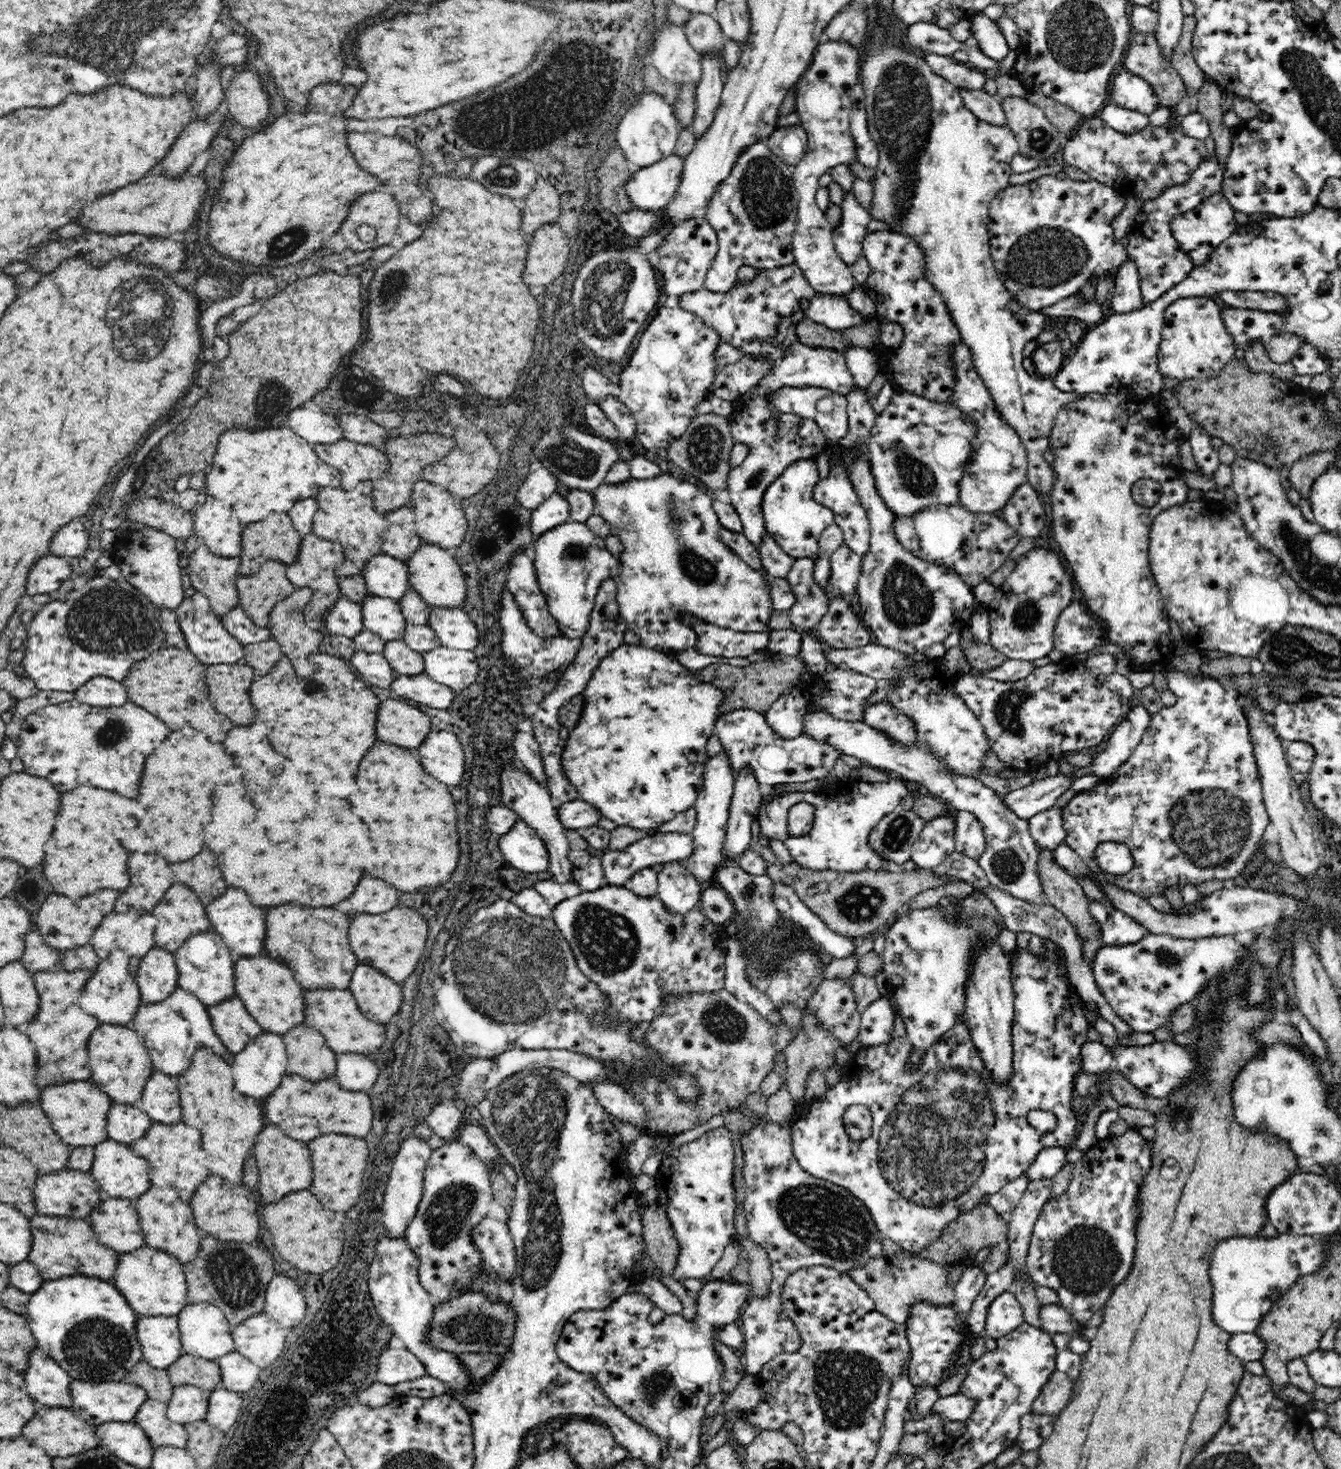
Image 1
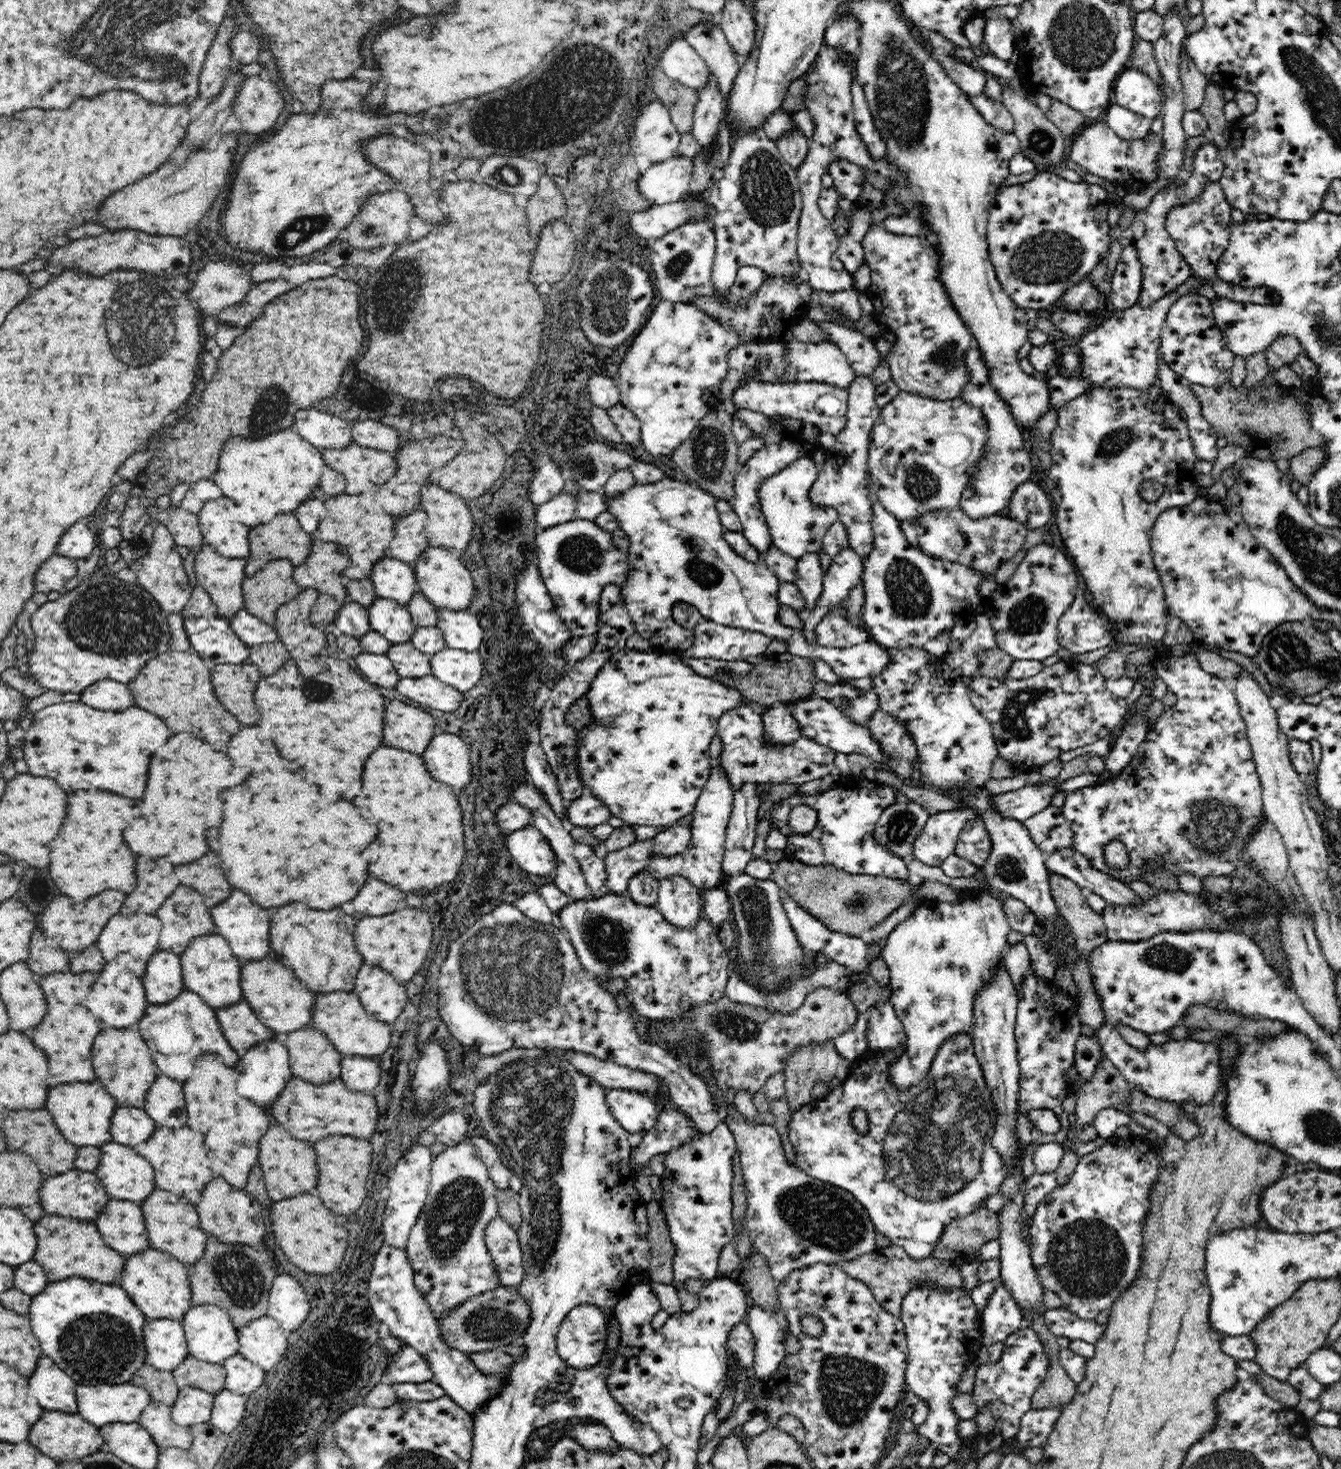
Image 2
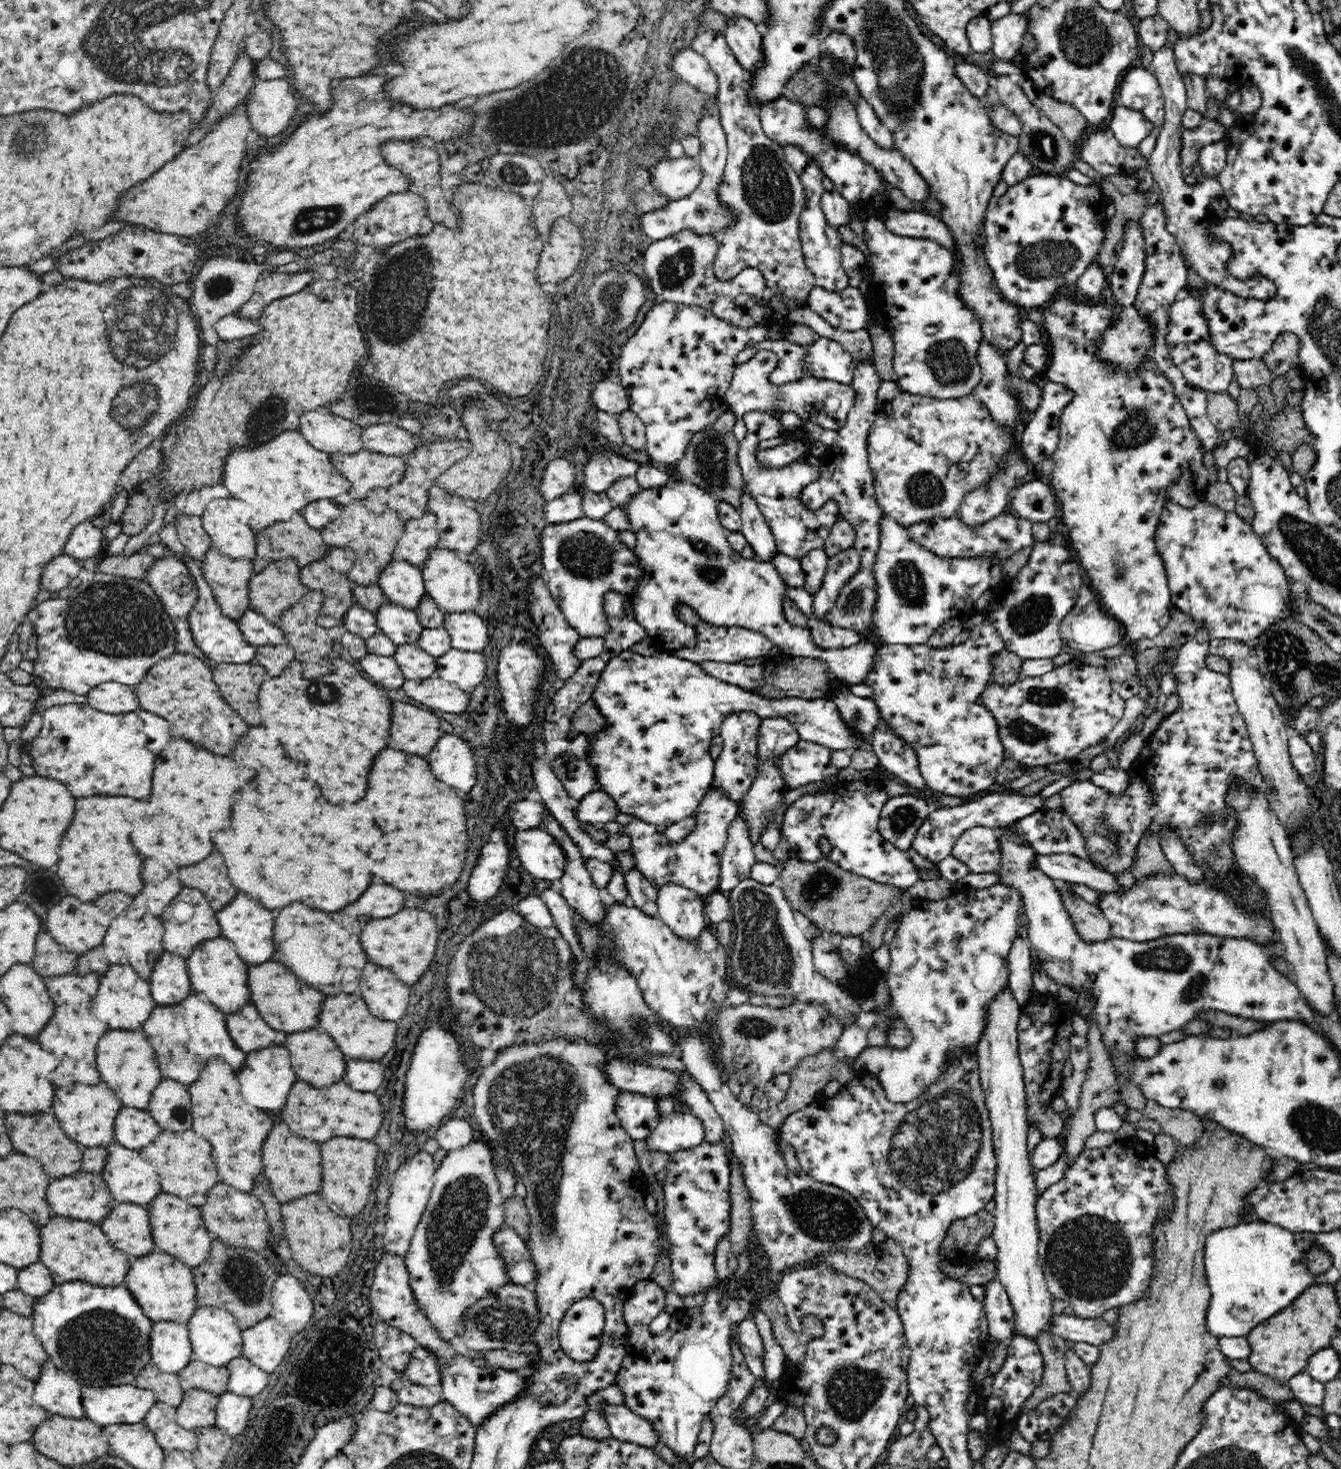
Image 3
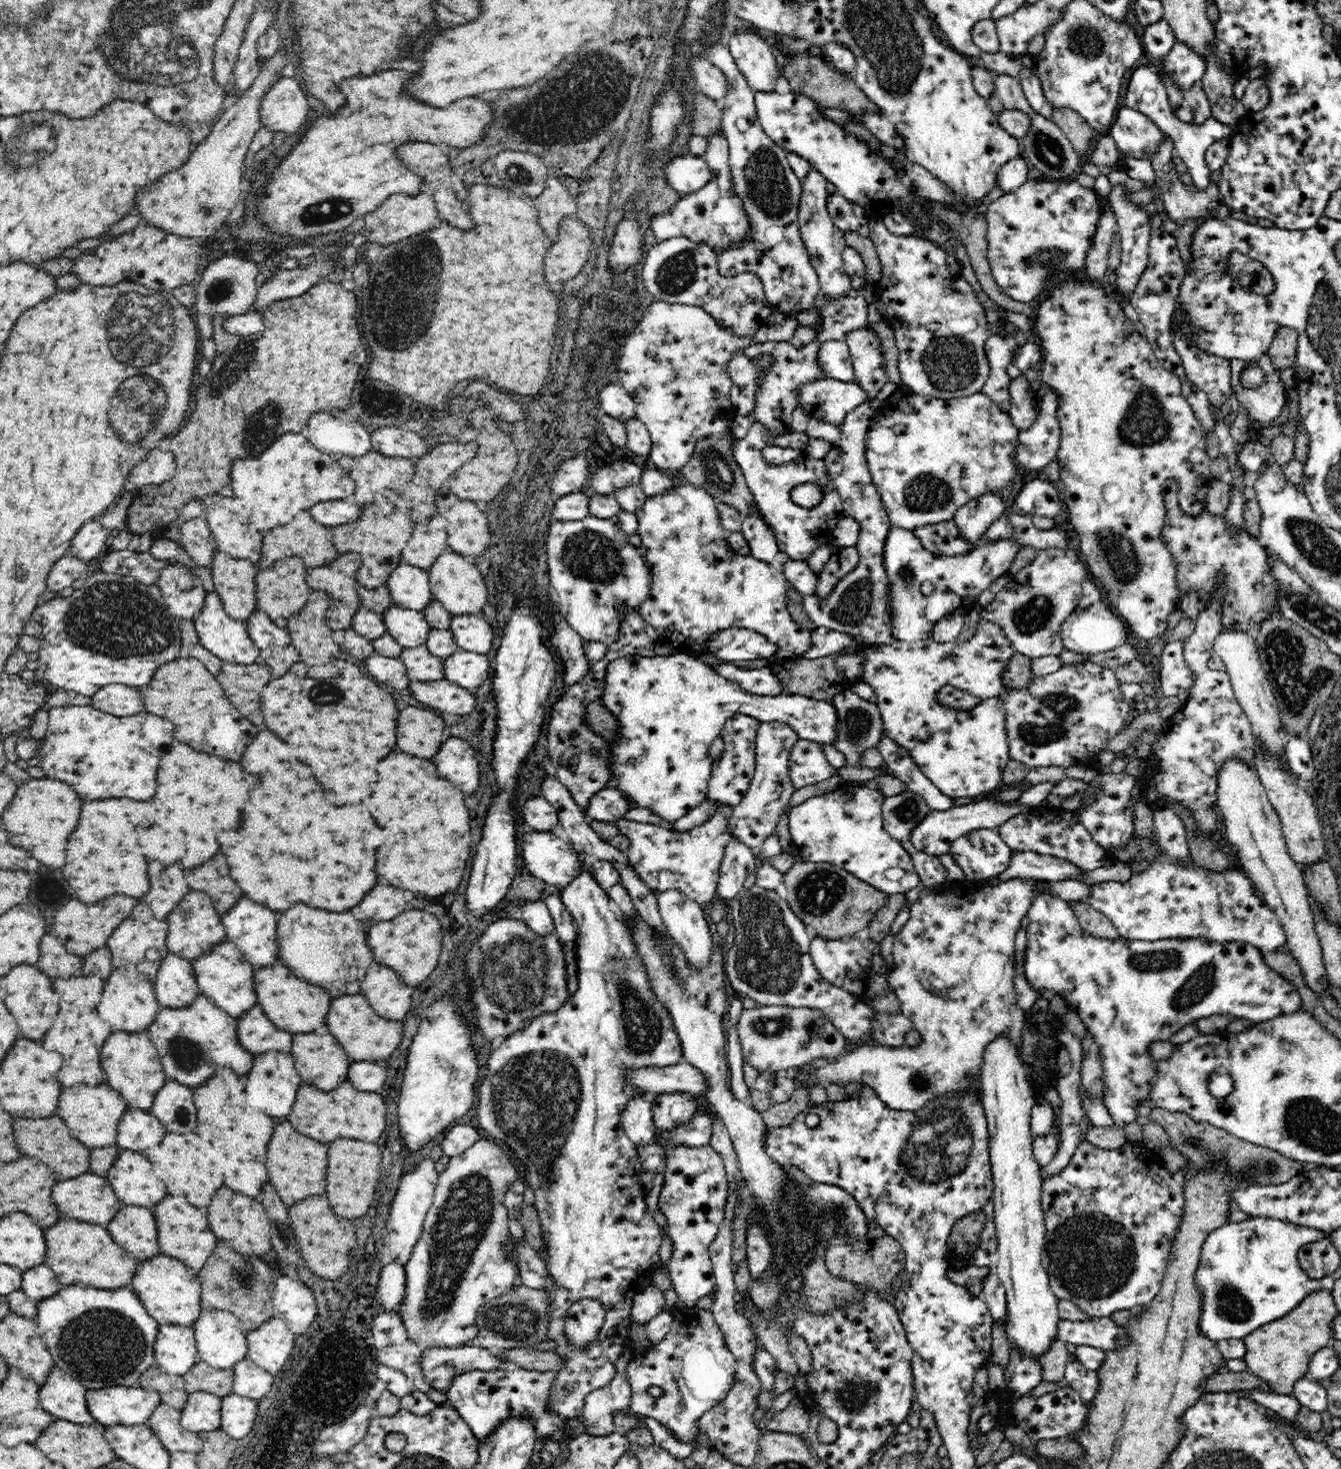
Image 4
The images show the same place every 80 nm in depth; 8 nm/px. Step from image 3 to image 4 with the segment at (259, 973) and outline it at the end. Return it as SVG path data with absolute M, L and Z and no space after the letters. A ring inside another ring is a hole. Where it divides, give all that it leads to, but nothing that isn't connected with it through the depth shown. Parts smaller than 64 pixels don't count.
M280 962L254 968L254 988L257 1005L279 1030L294 1036L299 1033L314 1033L323 1025L327 1026L327 1014L334 997L324 988L296 977Z

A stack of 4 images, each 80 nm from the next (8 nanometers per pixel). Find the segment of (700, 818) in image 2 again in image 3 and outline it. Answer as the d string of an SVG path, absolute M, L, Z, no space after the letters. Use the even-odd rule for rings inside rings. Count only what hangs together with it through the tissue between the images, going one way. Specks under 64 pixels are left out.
M710 788L705 794L704 801L695 813L695 827L686 838L679 843L665 844L664 833L644 821L630 821L620 824L617 821L606 822L600 826L612 833L623 832L631 838L635 869L639 870L650 882L660 887L672 883L684 885L704 898L713 891L719 890L721 881L721 856L726 846L730 822L738 813L738 804L726 797L726 794Z

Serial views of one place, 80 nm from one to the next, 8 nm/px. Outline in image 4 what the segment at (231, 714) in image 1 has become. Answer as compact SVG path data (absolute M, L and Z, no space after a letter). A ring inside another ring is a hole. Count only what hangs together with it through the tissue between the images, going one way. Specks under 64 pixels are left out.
M225 662L215 677L222 685L226 697L243 716L254 724L260 724L262 722L261 692L264 686L273 679L270 674L270 665Z

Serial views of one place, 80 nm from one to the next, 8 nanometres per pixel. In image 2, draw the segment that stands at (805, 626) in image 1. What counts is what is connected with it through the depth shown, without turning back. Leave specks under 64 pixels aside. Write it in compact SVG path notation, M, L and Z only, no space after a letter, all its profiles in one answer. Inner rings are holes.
M806 554L797 559L795 568L795 586L803 595L802 610L798 610L798 616L804 620L810 612L813 612L817 606L817 600L822 596L823 579L825 574L822 572L819 554Z

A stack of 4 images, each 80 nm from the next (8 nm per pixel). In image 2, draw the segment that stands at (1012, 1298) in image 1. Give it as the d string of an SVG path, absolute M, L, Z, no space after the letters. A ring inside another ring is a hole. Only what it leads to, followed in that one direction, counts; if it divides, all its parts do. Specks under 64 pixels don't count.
M998 1285L981 1312L981 1344L986 1347L1006 1340L1024 1326L1023 1312L1009 1290Z

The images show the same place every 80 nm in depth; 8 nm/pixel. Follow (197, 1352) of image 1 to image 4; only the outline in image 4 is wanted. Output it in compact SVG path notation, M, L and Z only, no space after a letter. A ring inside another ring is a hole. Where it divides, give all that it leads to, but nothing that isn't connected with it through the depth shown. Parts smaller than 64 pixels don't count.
M202 1310L191 1328L194 1329L198 1361L224 1370L233 1369L236 1362L247 1357L247 1331L230 1311Z

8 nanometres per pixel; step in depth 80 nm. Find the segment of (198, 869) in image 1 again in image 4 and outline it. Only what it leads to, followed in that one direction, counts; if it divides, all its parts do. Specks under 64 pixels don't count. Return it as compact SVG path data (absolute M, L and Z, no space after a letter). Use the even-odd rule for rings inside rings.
M216 854L202 866L194 870L186 870L184 874L190 884L189 887L206 893L220 915L226 914L244 896L242 888L230 878L228 862L222 854Z

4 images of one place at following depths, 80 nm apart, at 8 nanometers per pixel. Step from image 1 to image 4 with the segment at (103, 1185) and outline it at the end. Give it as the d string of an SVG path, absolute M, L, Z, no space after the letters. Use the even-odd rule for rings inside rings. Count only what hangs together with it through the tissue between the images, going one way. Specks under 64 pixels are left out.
M119 1148L106 1180L124 1205L152 1208L166 1196L164 1182L154 1174L152 1163L142 1152Z

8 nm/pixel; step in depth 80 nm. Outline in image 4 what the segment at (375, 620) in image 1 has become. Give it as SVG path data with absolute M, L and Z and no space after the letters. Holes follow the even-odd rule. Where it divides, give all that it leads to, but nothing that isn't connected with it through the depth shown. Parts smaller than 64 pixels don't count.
M391 605L382 614L386 630L402 648L410 649L424 645L428 632L433 628L426 623L424 613Z

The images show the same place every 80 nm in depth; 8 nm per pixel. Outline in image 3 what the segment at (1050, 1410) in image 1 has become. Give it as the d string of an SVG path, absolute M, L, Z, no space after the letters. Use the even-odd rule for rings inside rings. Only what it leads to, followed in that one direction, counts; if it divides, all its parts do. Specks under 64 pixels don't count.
M1044 1330L1044 1332L1040 1332L1040 1336L1036 1336L1036 1341L1043 1356L1045 1372L1040 1386L1025 1402L1024 1413L1032 1410L1046 1397L1058 1393L1074 1394L1065 1371L1064 1356L1067 1350L1065 1339L1055 1336L1050 1330Z

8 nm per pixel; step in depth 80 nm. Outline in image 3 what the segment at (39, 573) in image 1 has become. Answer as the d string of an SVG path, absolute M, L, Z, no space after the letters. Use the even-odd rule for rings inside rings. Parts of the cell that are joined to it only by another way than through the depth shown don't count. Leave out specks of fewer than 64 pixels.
M68 555L56 556L44 566L42 572L41 589L49 590L56 595L60 590L69 587L74 578L77 578L81 562Z

